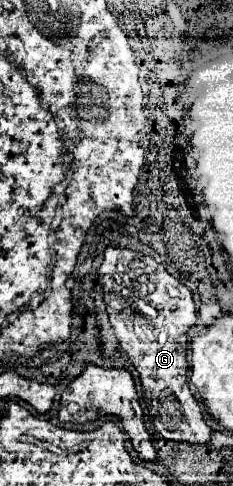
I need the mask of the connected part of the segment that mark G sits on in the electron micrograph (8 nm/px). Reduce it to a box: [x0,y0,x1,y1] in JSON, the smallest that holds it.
[98,245,216,443]

